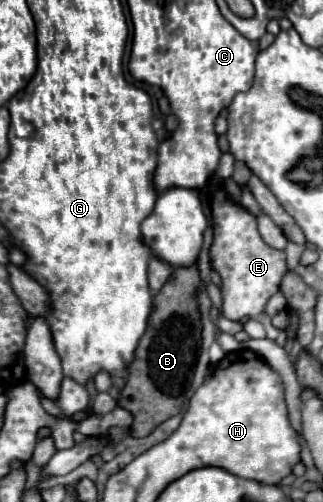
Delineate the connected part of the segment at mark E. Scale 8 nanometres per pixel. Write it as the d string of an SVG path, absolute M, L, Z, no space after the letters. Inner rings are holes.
M220 189L212 203L214 219L214 243L210 249L216 271L222 277L222 309L232 321L242 317L256 317L264 311L268 299L278 291L280 281L286 273L284 251L266 245L258 233L258 223L246 209L236 207L228 201L224 189Z

